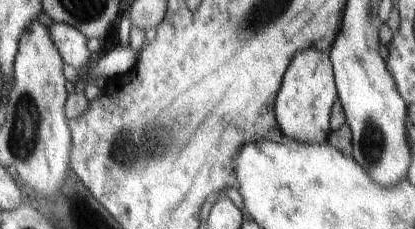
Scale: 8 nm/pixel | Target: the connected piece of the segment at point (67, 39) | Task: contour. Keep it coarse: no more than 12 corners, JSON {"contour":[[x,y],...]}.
{"contour":[[64,23],[48,32],[63,63],[90,62],[88,39]]}

